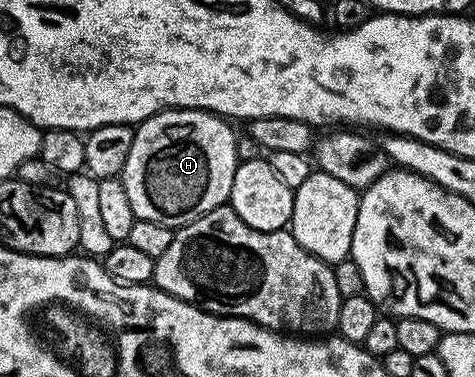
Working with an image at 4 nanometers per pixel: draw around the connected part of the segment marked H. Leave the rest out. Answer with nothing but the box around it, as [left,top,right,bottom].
[122,109,237,227]

